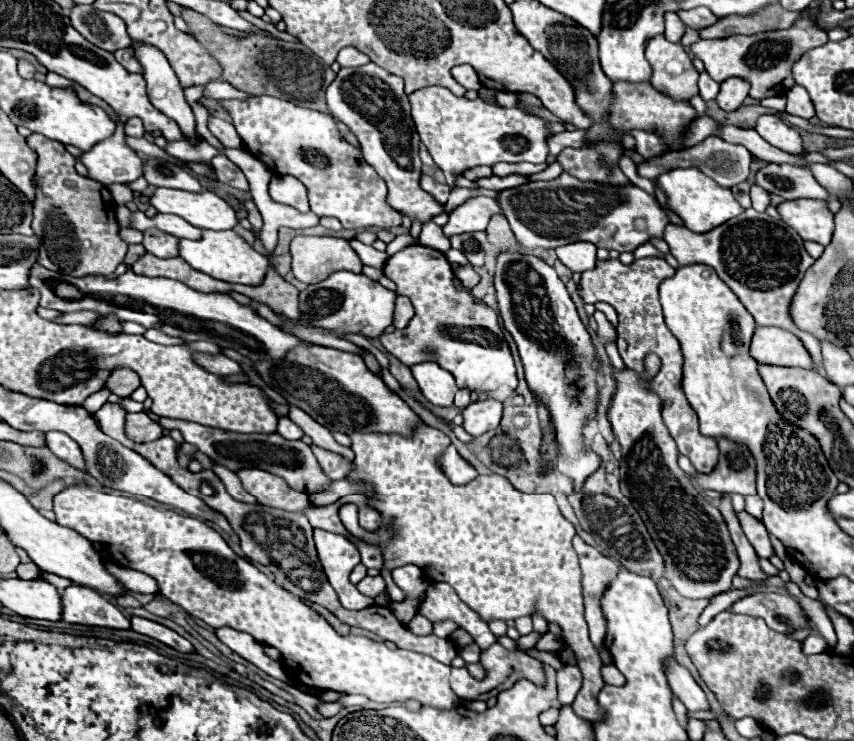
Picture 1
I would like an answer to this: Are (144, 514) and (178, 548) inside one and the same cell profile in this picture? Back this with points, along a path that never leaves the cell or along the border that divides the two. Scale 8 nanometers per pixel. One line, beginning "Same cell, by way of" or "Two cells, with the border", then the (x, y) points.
Same cell, by way of (162, 528)

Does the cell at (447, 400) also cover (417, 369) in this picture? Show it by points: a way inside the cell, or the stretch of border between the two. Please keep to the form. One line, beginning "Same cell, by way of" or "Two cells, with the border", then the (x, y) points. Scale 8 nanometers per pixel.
Same cell, by way of (443, 385)

